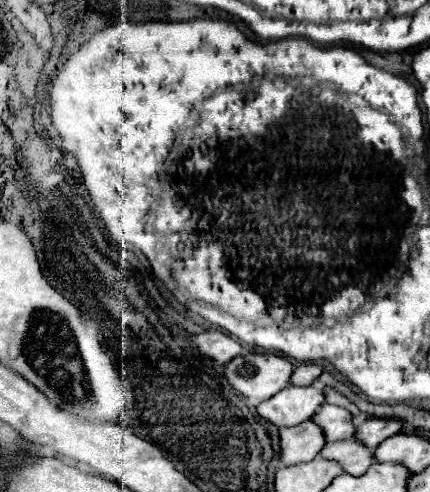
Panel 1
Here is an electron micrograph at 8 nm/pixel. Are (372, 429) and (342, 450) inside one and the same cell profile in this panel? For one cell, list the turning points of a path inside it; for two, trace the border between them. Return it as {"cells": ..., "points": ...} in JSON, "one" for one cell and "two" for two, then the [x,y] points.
{"cells":"two","points":[[355,436],[357,436],[357,438],[360,438],[363,444],[366,444],[368,445],[368,447],[371,447],[375,450]]}

